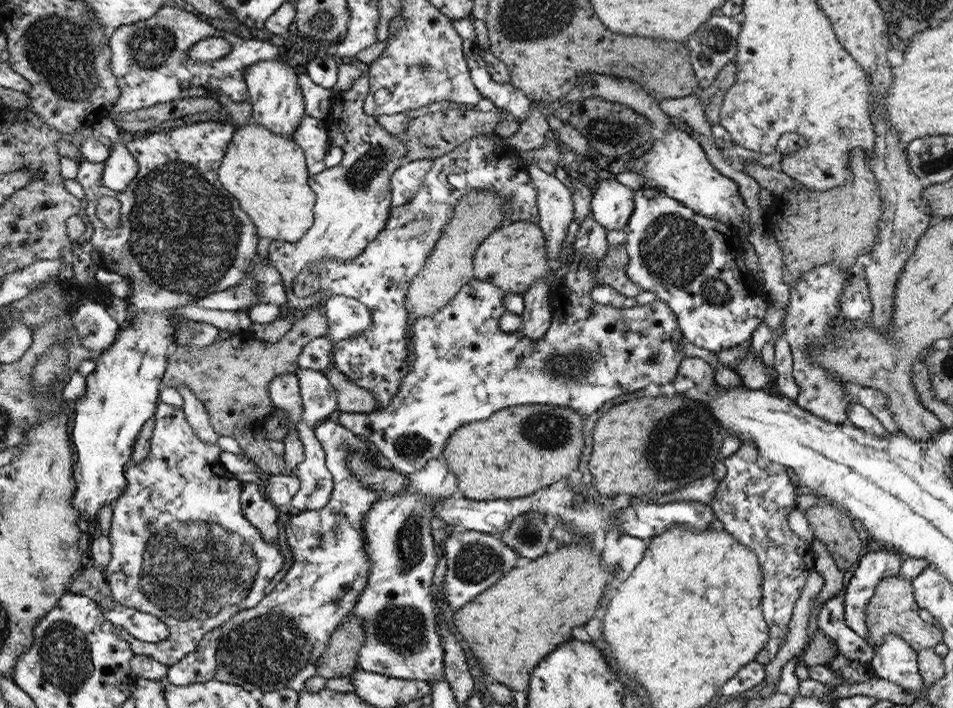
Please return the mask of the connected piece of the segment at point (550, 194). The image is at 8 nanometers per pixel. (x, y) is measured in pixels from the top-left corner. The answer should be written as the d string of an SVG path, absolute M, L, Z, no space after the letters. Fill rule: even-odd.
M536 162L527 165L527 173L530 175L530 179L534 182L538 192L537 207L539 219L536 223L545 233L545 242L548 244L549 249L549 265L551 268L557 269L556 259L558 259L558 255L562 251L568 227L574 219L572 192L556 176L547 174L546 171L540 169Z

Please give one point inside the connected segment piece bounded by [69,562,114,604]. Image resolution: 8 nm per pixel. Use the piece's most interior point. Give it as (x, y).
(92, 583)

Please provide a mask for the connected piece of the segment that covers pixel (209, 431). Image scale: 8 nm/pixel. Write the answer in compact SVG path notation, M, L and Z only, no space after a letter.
M177 384L174 387L178 389L180 396L182 396L185 417L188 419L189 425L193 427L194 434L197 434L197 437L204 442L217 444L216 441L219 439L219 434L210 424L209 412L206 410L205 404L196 398L189 386Z

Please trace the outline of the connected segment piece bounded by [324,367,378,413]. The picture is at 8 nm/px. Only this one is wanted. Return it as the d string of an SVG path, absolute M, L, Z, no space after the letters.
M336 367L324 372L330 384L338 393L337 410L345 413L372 413L377 409L377 401L369 390L352 382Z

